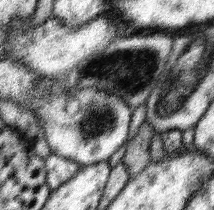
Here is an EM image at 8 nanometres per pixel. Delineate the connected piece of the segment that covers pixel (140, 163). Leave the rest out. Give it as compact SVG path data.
M146 120L139 127L139 131L135 137L126 146L126 153L122 157L125 167L129 167L129 175L131 178L137 177L143 169L145 169L152 160L150 159L149 145L152 136L158 134L152 124Z

